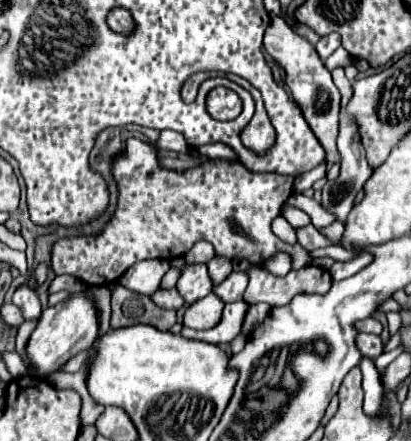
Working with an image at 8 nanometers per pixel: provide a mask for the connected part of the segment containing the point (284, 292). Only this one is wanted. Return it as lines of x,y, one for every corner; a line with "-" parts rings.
315,265
303,267
301,271
291,271
285,277
277,277
273,273
265,271
265,269
251,269
251,273
249,273
249,287
245,291
245,301
249,305
265,301
271,307
277,307
277,305
287,305
297,293
327,293
329,289
331,289
331,275
329,275
329,271
321,269
321,267
315,267

